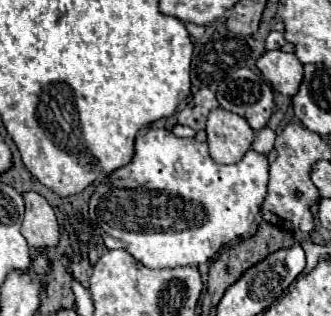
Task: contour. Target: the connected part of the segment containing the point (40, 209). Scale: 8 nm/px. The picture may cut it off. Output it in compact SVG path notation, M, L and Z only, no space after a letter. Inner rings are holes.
M35 191L23 193L25 219L21 233L29 247L55 247L59 243L59 225L55 213L45 197Z

